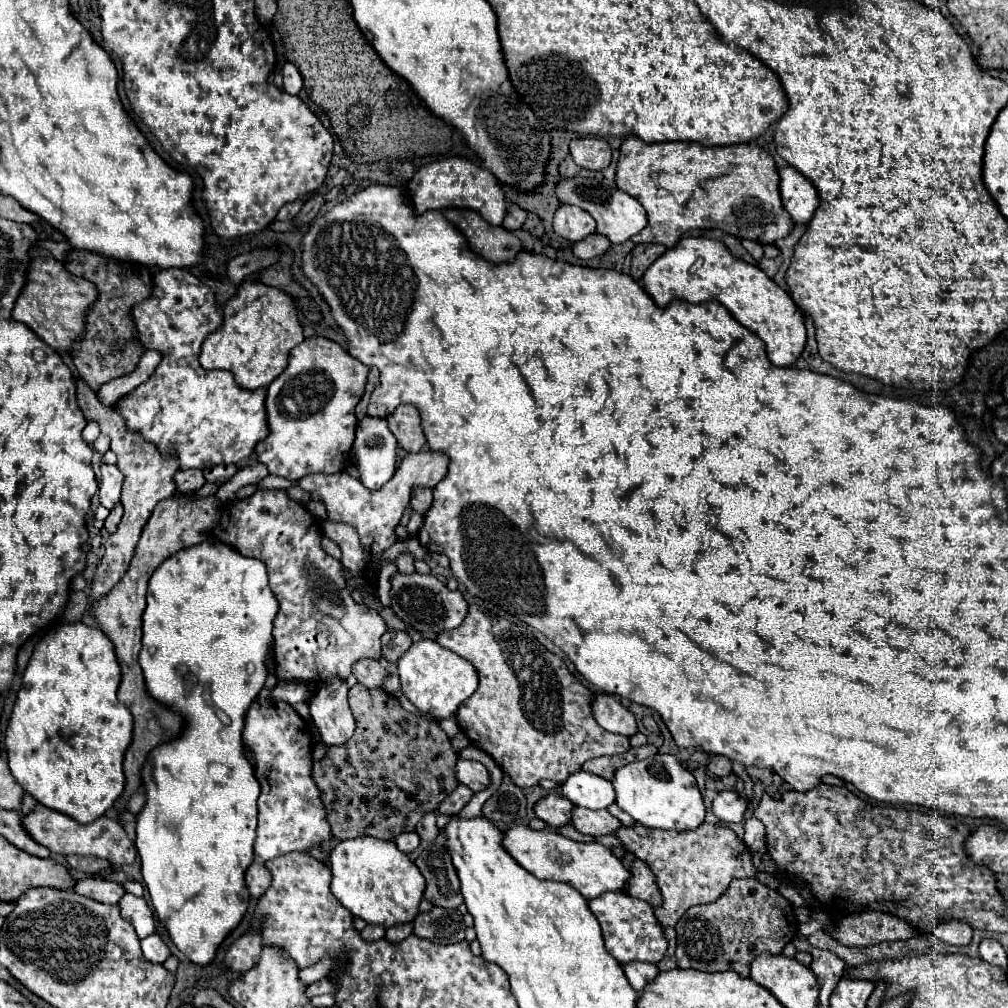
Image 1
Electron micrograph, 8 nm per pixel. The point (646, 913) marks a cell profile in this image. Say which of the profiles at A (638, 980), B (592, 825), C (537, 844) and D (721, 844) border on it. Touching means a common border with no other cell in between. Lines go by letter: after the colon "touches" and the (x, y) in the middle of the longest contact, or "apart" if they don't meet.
A: touches (639, 960)
B: apart
C: touches (605, 892)
D: touches (656, 917)

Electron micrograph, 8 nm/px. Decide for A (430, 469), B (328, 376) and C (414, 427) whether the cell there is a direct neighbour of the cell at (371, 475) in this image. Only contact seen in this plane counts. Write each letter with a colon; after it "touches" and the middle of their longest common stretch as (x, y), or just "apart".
A: touches (382, 485)
B: touches (353, 440)
C: touches (391, 432)

